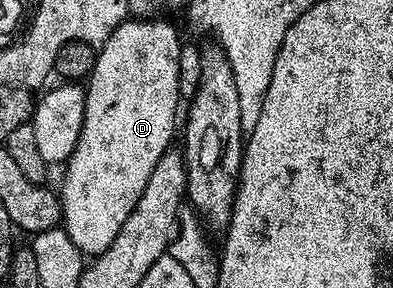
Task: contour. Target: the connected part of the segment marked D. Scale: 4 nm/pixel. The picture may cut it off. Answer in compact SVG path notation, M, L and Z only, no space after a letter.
M128 18L124 20L122 24L115 27L113 34L109 34L102 41L95 58L95 64L85 80L86 96L83 129L80 131L76 148L65 163L67 173L63 176L63 192L61 191L61 203L63 205L61 227L63 231L69 234L69 238L73 238L73 246L77 246L80 252L91 258L100 256L105 250L109 250L109 246L113 242L113 238L117 238L121 226L125 226L125 218L129 218L129 214L133 214L145 186L149 186L149 174L153 174L153 166L157 166L157 162L161 162L163 155L172 147L171 139L175 136L175 115L178 114L179 104L181 104L178 82L178 54L181 38L179 38L178 30L167 20L170 19Z

